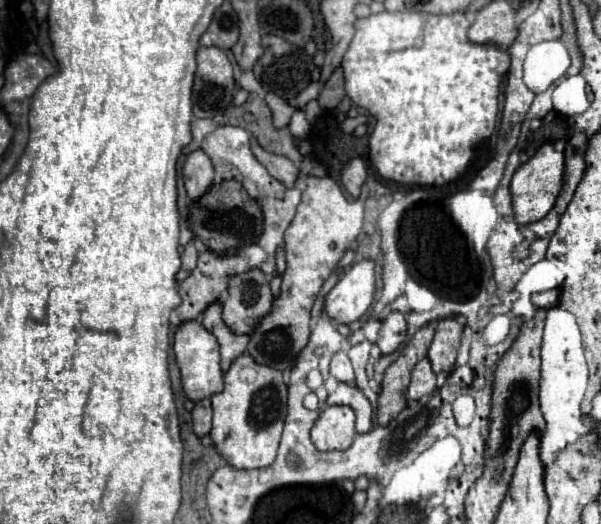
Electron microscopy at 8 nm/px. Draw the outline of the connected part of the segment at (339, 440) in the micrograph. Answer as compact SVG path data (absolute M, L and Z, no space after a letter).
M327 406L311 428L317 450L347 450L355 438L355 412L349 406Z

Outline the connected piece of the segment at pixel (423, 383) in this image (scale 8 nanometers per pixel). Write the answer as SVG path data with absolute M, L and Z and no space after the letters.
M423 358L411 372L411 382L409 382L409 388L407 388L407 398L409 400L421 400L423 396L431 394L437 384L435 384L437 376L435 372L431 370L431 364L427 358Z

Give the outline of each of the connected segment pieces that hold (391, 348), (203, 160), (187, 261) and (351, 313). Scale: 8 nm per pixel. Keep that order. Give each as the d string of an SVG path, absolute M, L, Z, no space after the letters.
M391 312L379 328L379 336L377 336L377 346L381 350L381 354L391 354L395 352L403 342L405 342L405 334L407 334L407 320L401 312Z
M201 148L185 156L181 174L191 200L197 200L211 186L213 172L215 172L213 162L207 158L207 154Z
M189 242L185 248L183 248L183 254L181 254L181 268L177 272L177 280L183 282L191 270L197 266L197 248L193 242Z
M361 260L353 264L331 292L323 298L323 312L337 324L359 320L375 298L375 264Z

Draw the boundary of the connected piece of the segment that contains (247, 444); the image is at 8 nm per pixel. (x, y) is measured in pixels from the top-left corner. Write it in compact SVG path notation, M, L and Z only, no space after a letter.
M249 354L239 356L225 374L223 392L211 396L211 408L213 448L231 468L251 470L273 464L287 416L287 386L279 370L257 364Z

